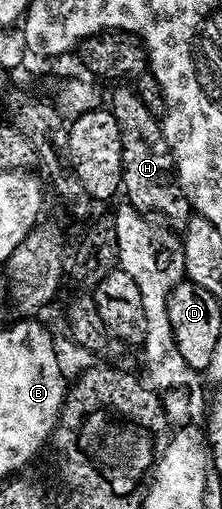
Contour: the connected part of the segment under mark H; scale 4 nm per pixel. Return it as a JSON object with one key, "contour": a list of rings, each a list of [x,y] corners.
{"contour":[[[134,87],[112,88],[115,89],[111,92],[109,110],[119,123],[123,188],[125,193],[127,192],[126,203],[132,204],[141,213],[162,218],[168,225],[186,225],[193,215],[193,209],[187,200],[187,195],[179,187],[179,177],[175,175],[175,159],[169,150],[169,142],[163,133],[160,117],[149,114],[149,106],[141,102]]]}

